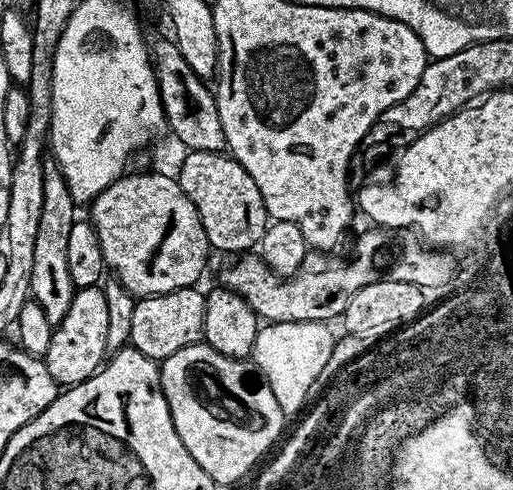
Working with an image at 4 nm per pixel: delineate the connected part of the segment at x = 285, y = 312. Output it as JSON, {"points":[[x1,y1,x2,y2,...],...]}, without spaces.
{"points":[[307,250,304,261,291,275,279,275,273,267,268,266,265,259,258,253,246,253,238,259,220,279,221,286,227,287,229,291,235,291,252,309,257,313,259,320,267,324,272,323,326,323,337,317,345,316,348,309,348,301,364,289,364,285,373,283,379,278,380,271,373,267,371,256,347,254,347,259,341,259,338,253,327,253,325,251]]}

